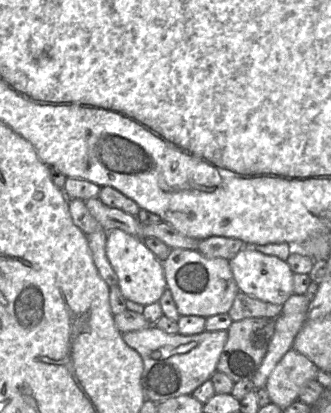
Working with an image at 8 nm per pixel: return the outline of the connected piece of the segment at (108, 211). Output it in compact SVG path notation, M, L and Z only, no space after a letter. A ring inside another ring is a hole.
M90 198L85 201L85 205L93 215L93 217L101 224L102 228L106 231L112 229L121 229L133 236L139 237L142 240L147 237L142 237L142 224L138 221L136 216L128 214L120 209L109 207L103 204L99 198Z

